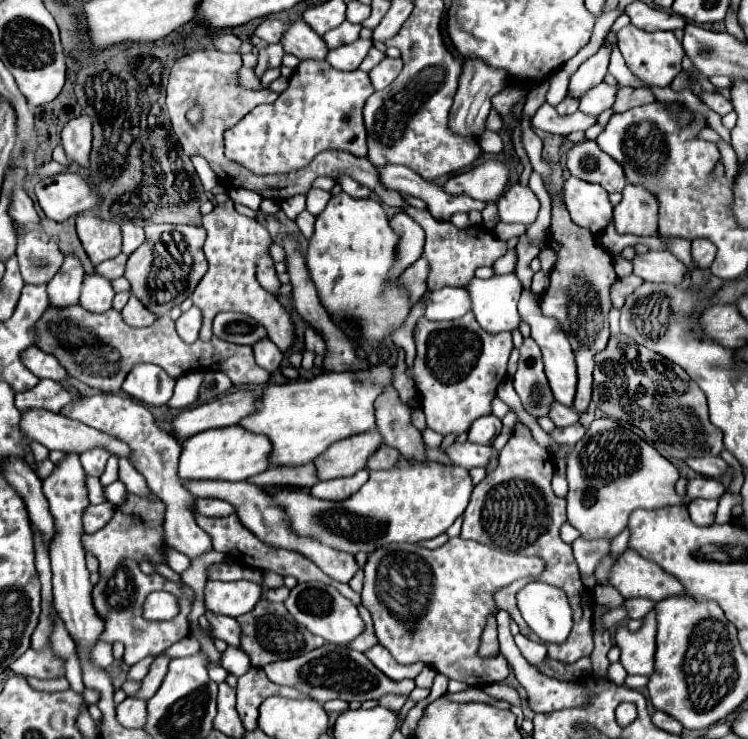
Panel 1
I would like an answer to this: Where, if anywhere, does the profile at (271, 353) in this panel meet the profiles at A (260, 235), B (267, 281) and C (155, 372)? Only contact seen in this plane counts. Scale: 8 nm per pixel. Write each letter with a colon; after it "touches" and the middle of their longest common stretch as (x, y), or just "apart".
A: touches (275, 344)
B: apart
C: apart

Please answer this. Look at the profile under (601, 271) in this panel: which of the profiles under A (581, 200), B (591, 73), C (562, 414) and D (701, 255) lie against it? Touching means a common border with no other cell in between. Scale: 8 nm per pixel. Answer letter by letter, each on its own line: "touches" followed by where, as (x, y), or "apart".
A: touches (574, 222)
B: apart
C: touches (576, 410)
D: apart

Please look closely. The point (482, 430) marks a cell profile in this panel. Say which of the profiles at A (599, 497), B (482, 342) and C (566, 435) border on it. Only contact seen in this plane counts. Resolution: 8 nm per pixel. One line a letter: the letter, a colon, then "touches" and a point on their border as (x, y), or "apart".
A: apart
B: touches (476, 419)
C: apart

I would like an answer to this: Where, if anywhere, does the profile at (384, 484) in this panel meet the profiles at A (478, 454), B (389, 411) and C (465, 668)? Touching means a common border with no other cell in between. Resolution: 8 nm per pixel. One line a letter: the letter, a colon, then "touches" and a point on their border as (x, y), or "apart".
A: touches (461, 467)
B: touches (413, 460)
C: touches (392, 543)

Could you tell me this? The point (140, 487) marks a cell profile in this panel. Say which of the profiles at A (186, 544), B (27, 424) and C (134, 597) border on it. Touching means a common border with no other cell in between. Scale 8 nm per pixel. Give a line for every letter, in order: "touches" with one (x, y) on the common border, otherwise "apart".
A: touches (143, 475)
B: touches (125, 458)
C: touches (139, 495)

